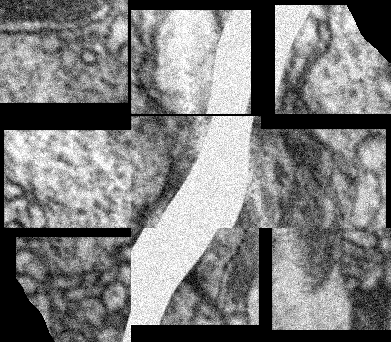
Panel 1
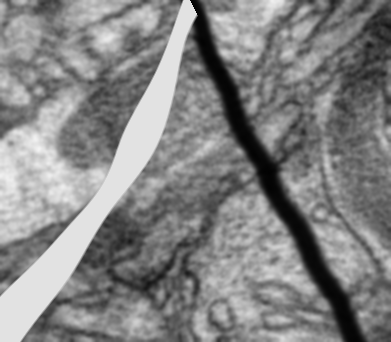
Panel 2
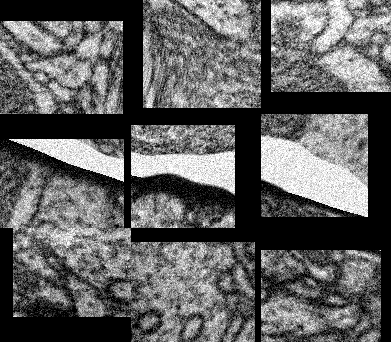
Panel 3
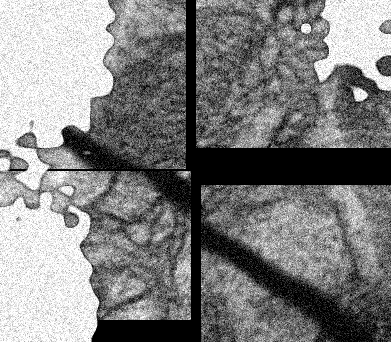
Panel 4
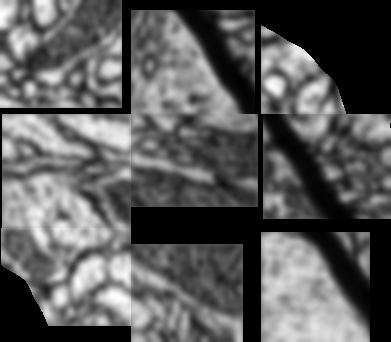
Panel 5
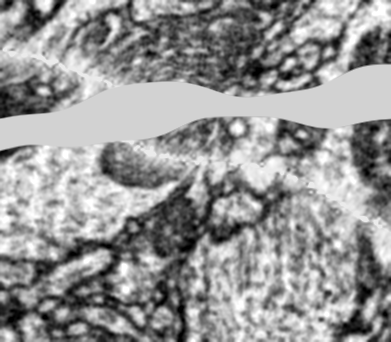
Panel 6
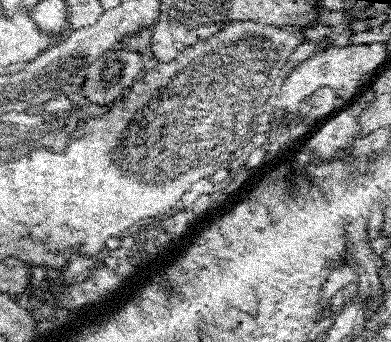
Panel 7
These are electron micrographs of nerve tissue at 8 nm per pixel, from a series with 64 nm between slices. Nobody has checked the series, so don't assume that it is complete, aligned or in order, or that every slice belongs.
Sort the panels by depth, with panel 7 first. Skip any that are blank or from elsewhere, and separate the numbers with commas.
7, 6, 4, 3, 2, 5, 1

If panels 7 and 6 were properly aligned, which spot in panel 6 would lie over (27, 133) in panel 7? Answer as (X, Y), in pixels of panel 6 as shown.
(33, 102)

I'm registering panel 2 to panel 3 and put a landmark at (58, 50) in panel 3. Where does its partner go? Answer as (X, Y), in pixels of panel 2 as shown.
(313, 44)

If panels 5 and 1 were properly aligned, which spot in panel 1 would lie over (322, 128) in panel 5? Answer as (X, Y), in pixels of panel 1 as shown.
(72, 270)

